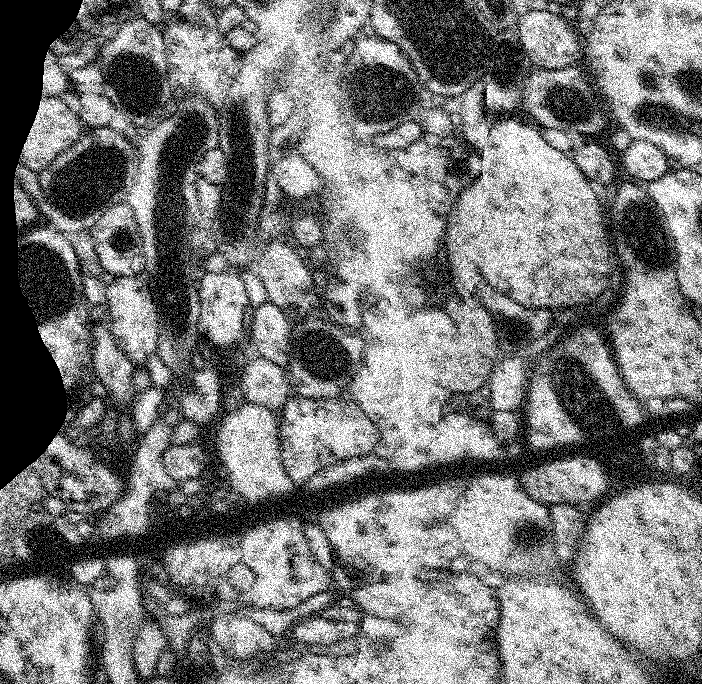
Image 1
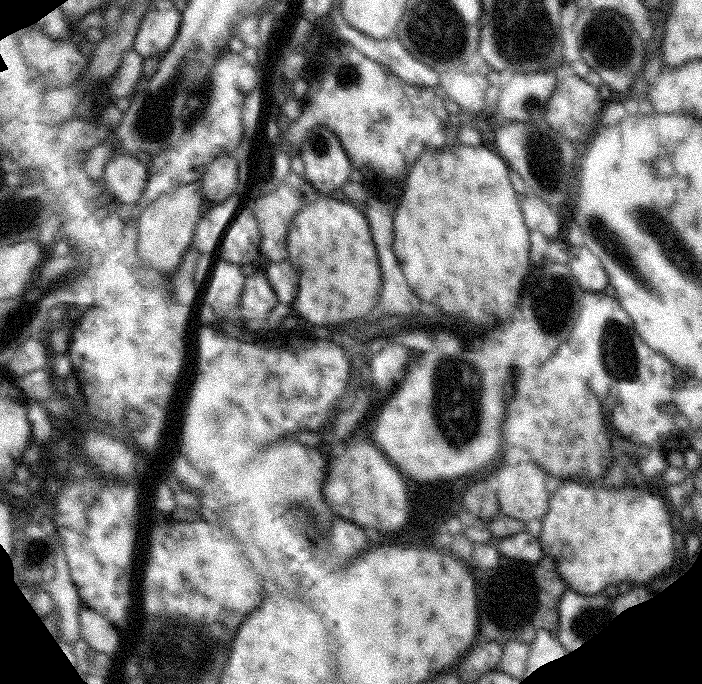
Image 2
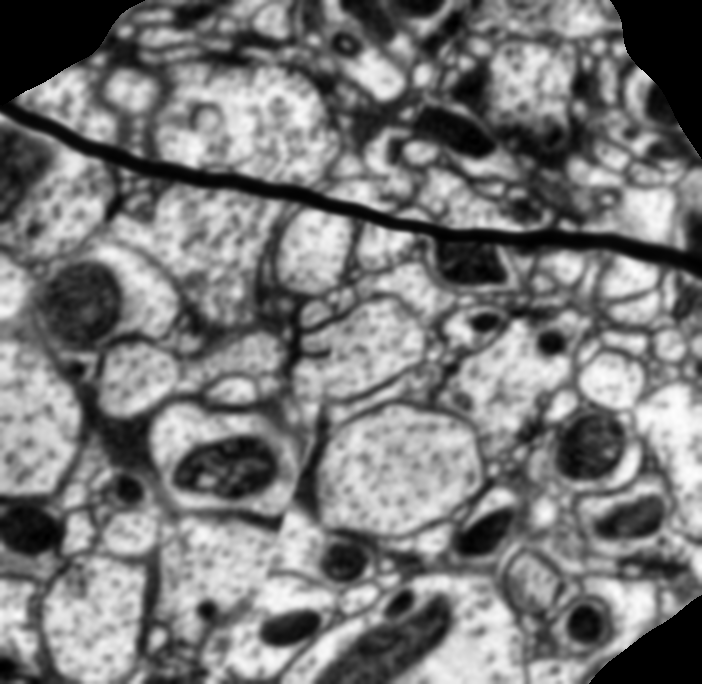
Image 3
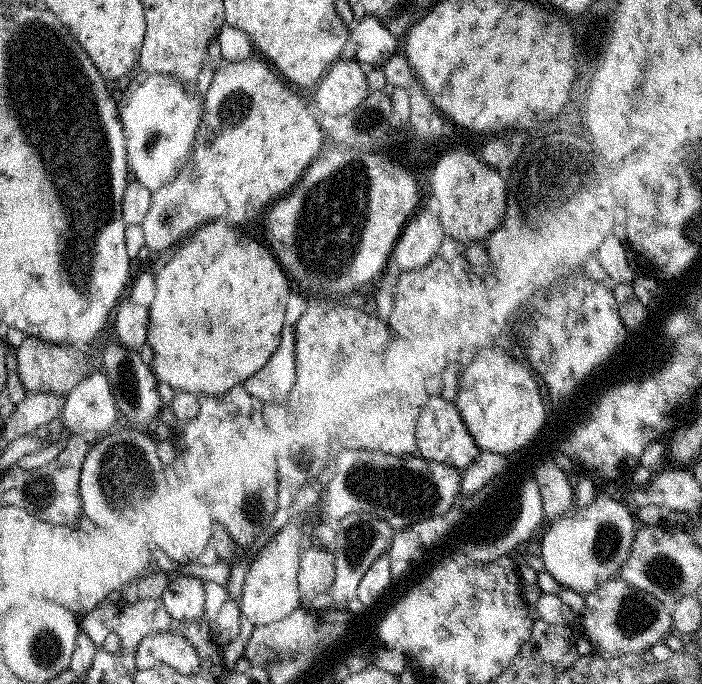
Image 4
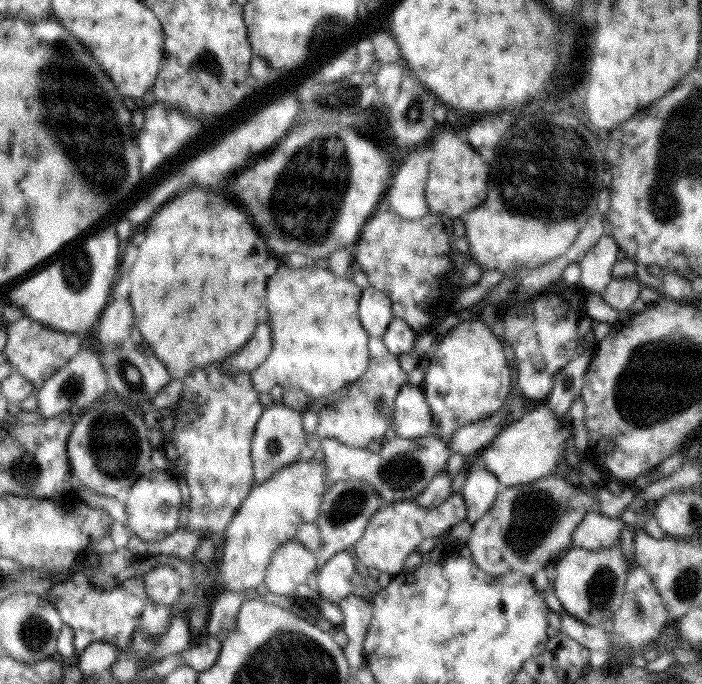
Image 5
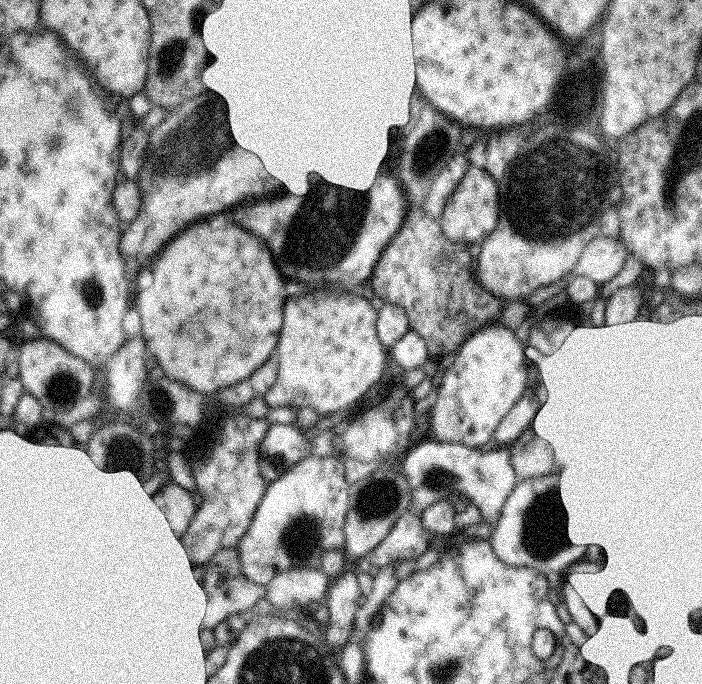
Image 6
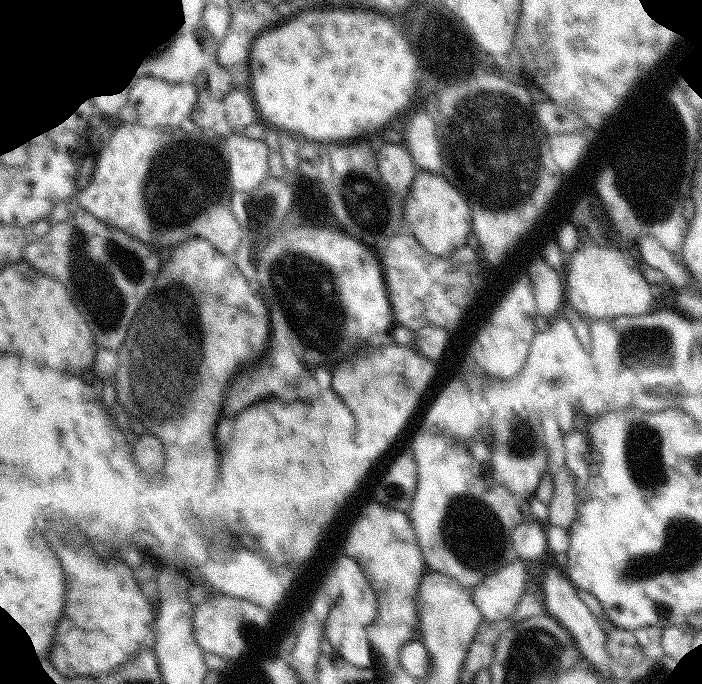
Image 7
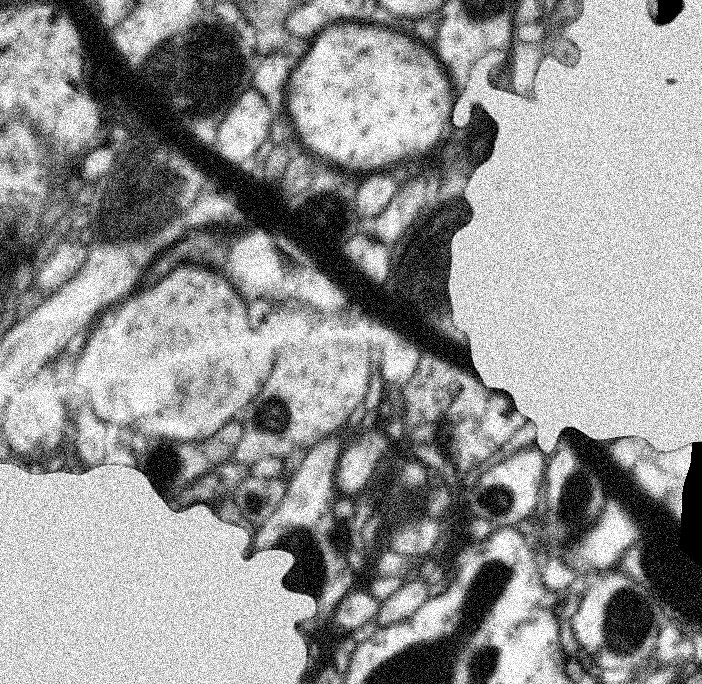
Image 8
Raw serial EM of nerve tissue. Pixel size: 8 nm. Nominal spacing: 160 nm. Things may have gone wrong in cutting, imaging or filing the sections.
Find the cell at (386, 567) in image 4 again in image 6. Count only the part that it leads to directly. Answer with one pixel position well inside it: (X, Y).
(345, 593)

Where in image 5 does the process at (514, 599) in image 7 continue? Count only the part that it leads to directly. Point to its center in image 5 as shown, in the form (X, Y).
(292, 564)

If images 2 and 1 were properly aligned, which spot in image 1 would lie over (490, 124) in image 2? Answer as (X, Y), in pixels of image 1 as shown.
(475, 145)

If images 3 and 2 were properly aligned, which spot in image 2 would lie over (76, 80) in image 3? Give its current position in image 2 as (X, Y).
(87, 550)

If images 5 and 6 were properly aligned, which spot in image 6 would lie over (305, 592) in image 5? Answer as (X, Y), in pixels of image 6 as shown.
(310, 599)

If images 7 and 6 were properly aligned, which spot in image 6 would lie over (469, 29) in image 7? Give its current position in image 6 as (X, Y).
(613, 101)

